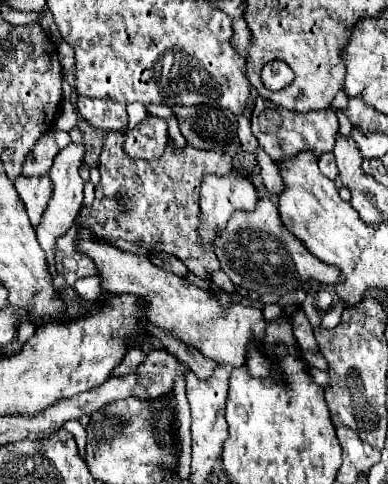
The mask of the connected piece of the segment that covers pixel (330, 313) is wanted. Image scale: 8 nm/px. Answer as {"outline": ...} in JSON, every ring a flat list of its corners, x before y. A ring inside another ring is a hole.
{"outline":[[337,300,325,314,323,314,323,326,325,328,335,328,337,324,339,324,339,318,341,318,341,314,343,314,343,310,345,310,345,304,341,302,341,300]]}

